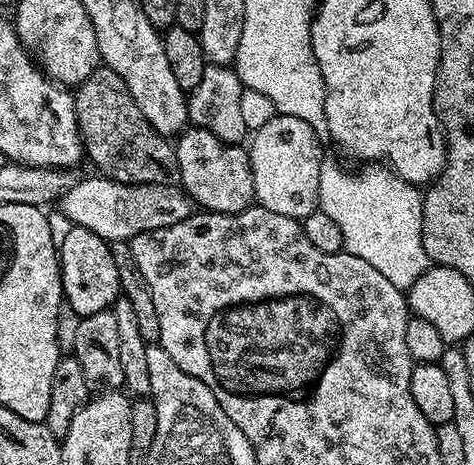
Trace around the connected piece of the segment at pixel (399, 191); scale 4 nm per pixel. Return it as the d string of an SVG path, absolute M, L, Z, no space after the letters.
M330 158L323 159L320 166L320 190L318 191L318 208L324 214L328 214L328 218L333 218L336 221L336 226L340 226L340 234L344 234L344 249L350 252L356 258L364 258L364 262L368 262L368 266L380 270L380 274L384 274L384 278L388 278L388 282L392 282L392 286L408 290L418 279L425 274L426 269L431 267L432 261L430 256L424 250L424 242L422 241L422 197L423 193L419 191L415 185L408 183L406 180L401 180L398 175L390 171L386 166L366 166L363 172L349 172L346 168L341 168L336 161Z

